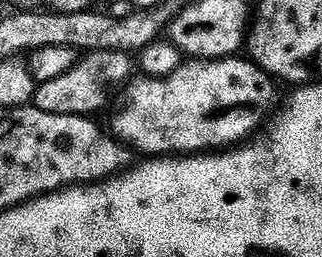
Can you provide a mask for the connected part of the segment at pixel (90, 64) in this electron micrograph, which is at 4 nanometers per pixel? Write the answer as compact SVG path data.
M94 50L85 53L76 65L70 68L70 72L58 76L58 80L46 80L35 87L35 109L79 118L97 116L96 114L102 113L107 106L114 105L116 101L119 103L120 93L129 89L133 78L132 62L128 58L131 57L121 54L119 50Z

